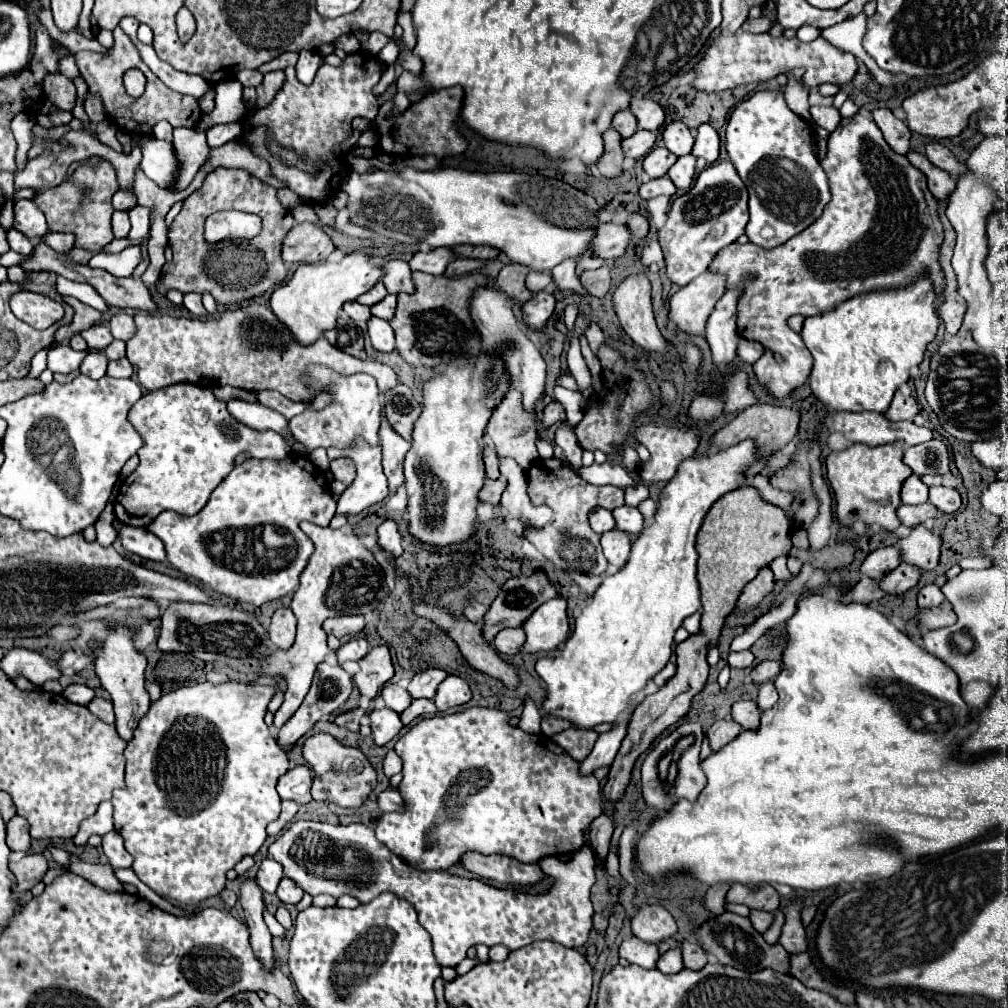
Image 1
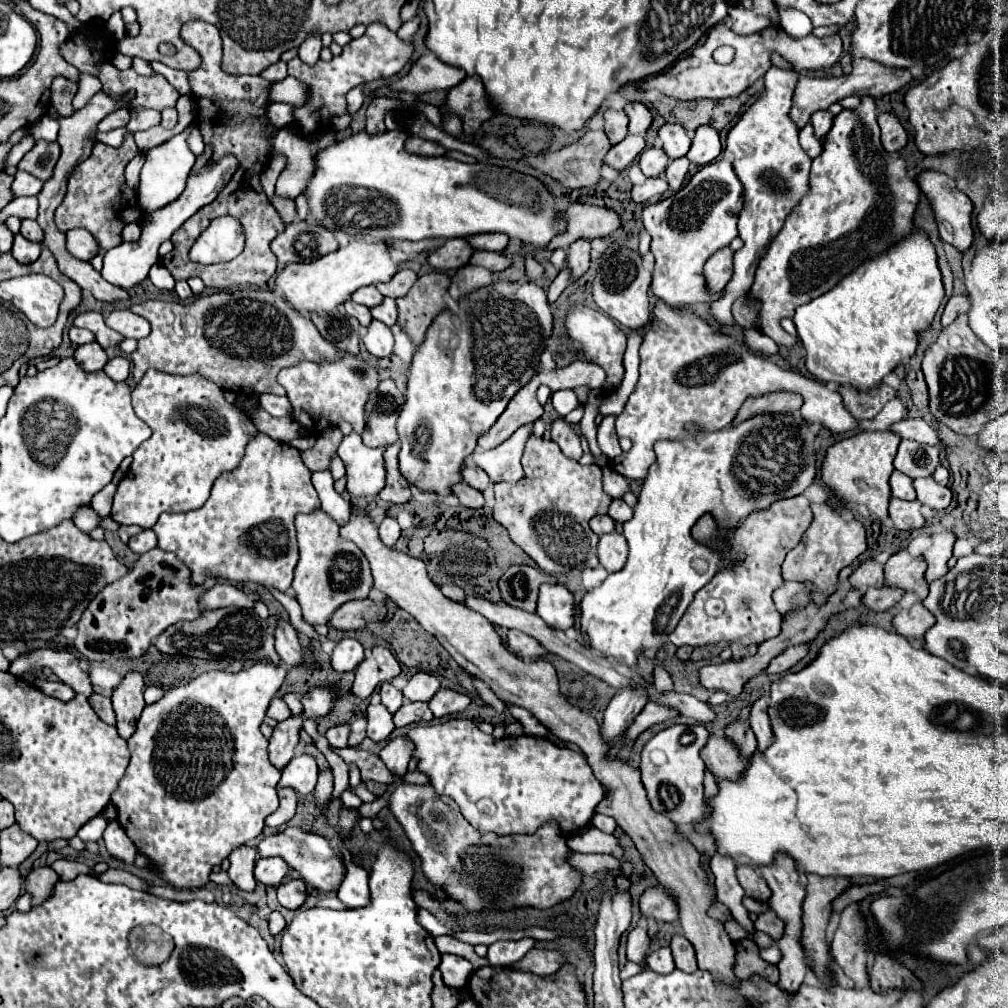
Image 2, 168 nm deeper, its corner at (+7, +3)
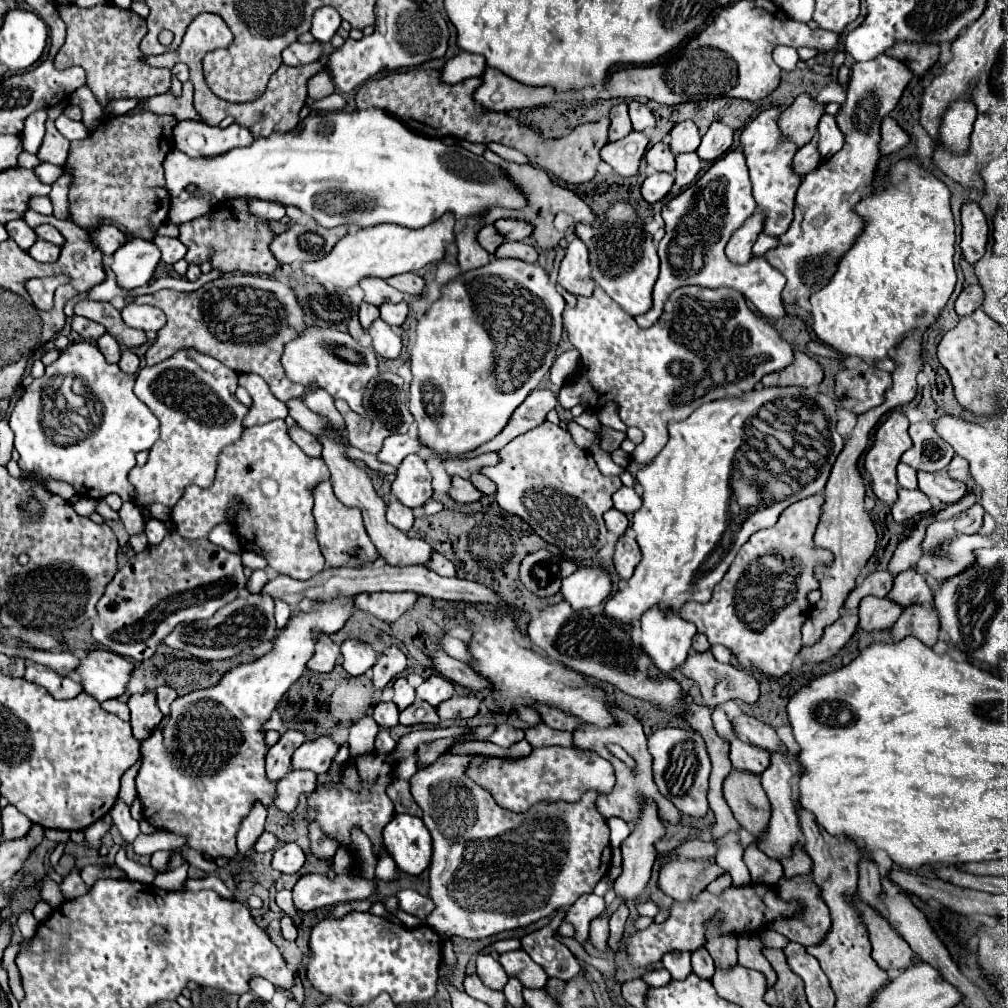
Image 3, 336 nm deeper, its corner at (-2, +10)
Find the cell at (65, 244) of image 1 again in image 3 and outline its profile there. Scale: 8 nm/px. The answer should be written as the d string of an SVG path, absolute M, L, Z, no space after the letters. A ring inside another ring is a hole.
M101 224L99 228L95 228L89 236L93 246L97 246L105 256L115 254L115 250L127 242L125 234L117 226L107 226L107 224Z

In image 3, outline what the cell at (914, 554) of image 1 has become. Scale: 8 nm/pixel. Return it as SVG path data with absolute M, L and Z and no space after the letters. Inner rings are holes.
M913 566L895 576L889 598L893 598L895 602L901 602L901 606L929 604L929 602L933 602L933 592L931 592L927 580L923 578L923 574L919 574L917 568Z

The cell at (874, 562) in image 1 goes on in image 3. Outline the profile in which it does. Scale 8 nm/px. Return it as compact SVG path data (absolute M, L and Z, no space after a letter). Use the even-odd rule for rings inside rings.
M877 570L873 574L869 574L845 600L845 608L849 610L855 610L861 602L863 596L887 596L889 590L891 590L891 584L893 584L893 574L889 570Z

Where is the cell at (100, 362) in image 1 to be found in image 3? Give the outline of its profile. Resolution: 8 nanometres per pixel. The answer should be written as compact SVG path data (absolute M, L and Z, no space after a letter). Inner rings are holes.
M103 334L103 336L97 340L97 348L101 350L101 354L103 354L109 362L119 362L121 346L115 342L115 338L113 338L113 336Z

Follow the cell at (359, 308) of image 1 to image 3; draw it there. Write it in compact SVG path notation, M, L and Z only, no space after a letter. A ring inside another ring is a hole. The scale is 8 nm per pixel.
M361 302L359 306L359 320L361 320L361 326L367 330L371 326L373 320L379 318L379 308L373 306L373 304L367 304L367 302Z

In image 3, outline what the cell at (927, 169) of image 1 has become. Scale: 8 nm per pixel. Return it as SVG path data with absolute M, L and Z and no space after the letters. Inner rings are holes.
M967 200L961 206L961 252L963 258L969 264L975 264L983 254L985 254L985 244L987 244L987 218L981 210L981 206L975 200Z

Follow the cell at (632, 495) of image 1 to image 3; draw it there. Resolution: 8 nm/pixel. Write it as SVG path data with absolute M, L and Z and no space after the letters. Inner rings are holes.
M595 446L595 448L591 450L591 456L595 458L599 470L601 470L605 476L621 476L621 474L625 472L625 468L619 466L619 464L615 464L615 462L605 454L605 452L601 452L599 446Z

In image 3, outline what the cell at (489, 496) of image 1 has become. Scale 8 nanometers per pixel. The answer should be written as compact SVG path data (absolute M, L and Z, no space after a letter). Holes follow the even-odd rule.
M453 476L453 484L451 484L451 490L449 490L449 496L457 502L477 502L483 494L471 484L471 480L465 480L461 476Z

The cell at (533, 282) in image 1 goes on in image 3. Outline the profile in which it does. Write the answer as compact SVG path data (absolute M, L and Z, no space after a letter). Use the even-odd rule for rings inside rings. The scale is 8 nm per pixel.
M485 150L483 156L485 156L489 162L493 162L493 164L505 168L505 172L527 192L527 198L529 198L529 206L527 206L525 210L521 210L521 212L511 212L511 210L505 210L505 208L489 210L489 214L483 216L483 226L485 226L485 224L493 224L493 222L499 220L499 218L513 218L513 220L527 222L527 224L533 226L533 234L531 234L531 236L535 238L537 246L543 248L543 250L551 250L551 248L555 248L563 238L575 236L575 226L577 226L579 222L591 224L591 222L597 220L597 214L595 214L575 192L557 186L557 184L549 178L549 174L547 174L545 170L533 168L533 166L529 166L529 164L519 166L519 164L505 162L505 160L501 160L497 154L493 154L491 150Z

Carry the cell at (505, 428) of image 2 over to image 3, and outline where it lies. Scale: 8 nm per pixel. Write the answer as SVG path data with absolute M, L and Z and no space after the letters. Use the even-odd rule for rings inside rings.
M535 388L529 398L525 398L525 402L513 412L513 416L509 418L507 426L487 444L479 446L473 454L481 454L481 452L499 452L507 442L511 442L515 436L539 426L547 412L553 410L557 406L557 394L551 390L541 390Z

